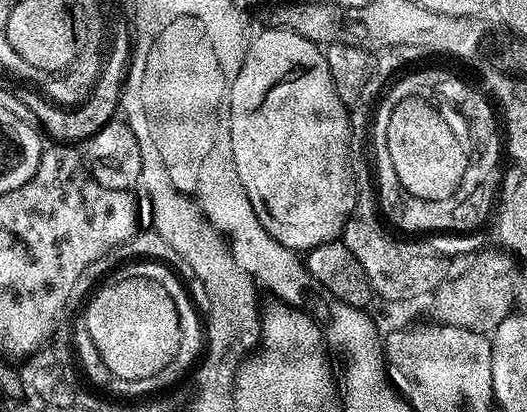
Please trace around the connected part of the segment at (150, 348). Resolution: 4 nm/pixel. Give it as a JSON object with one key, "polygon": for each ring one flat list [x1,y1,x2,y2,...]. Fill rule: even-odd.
{"polygon":[[126,275,124,279,106,288,98,287,84,305,83,317,91,339,113,378,118,381,151,378,159,374,159,370,163,370,179,350,179,314,175,310,175,302,171,302,169,290,159,286,159,282,142,276]]}

